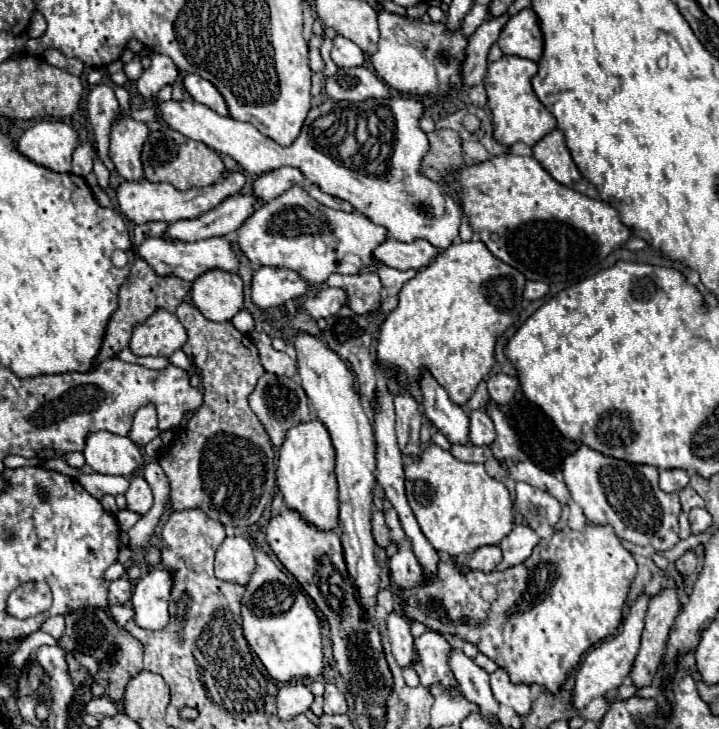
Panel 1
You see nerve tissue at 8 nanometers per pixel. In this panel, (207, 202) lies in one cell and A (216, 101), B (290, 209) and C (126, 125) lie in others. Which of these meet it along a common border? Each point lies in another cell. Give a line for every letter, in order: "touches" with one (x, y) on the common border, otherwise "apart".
A: apart
B: apart
C: touches (134, 181)

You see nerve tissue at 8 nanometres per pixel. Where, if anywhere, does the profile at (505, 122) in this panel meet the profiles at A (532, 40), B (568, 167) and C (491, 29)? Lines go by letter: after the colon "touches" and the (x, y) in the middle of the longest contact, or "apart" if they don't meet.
A: touches (520, 56)
B: touches (544, 136)
C: touches (486, 72)

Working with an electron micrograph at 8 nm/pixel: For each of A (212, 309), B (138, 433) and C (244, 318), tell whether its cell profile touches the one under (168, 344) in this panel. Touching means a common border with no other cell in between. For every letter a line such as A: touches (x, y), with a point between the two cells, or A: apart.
A: apart
B: apart
C: apart

